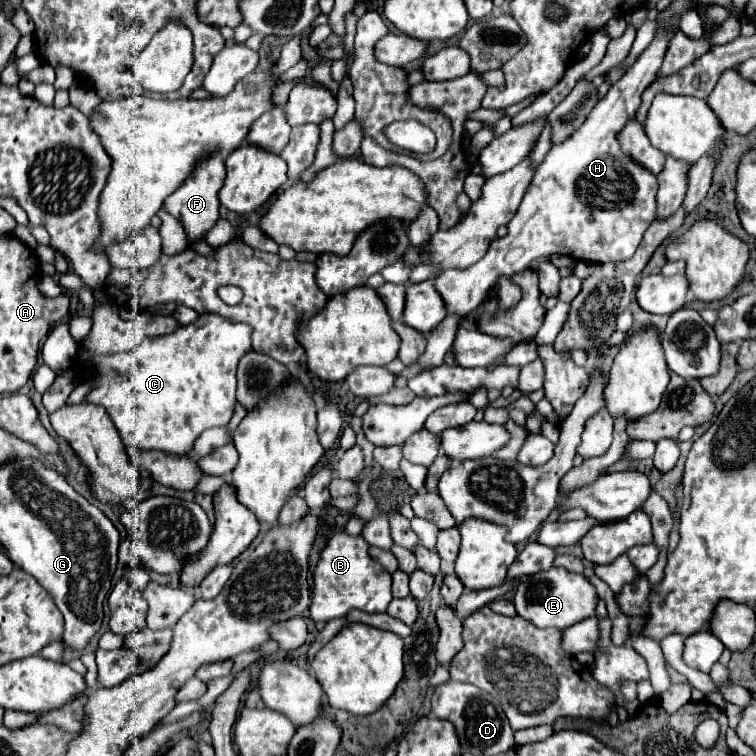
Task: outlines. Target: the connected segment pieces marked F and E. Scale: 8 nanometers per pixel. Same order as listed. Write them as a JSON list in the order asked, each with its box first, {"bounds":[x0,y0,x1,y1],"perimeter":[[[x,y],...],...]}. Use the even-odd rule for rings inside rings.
[{"bounds":[164,156,226,242],"perimeter":[[[216,156],[214,160],[206,160],[206,164],[202,164],[202,168],[198,168],[198,172],[194,172],[194,176],[190,176],[190,180],[186,180],[182,188],[178,188],[178,192],[172,192],[164,200],[164,210],[182,222],[188,242],[204,240],[210,228],[214,228],[214,224],[218,222],[218,216],[220,216],[218,214],[218,208],[220,208],[218,188],[222,186],[224,176],[226,176],[226,170],[222,164],[222,156]]]},{"bounds":[514,566,598,630],"perimeter":[[[552,566],[546,572],[520,578],[514,594],[514,604],[516,604],[516,612],[534,626],[538,628],[554,626],[558,630],[566,630],[576,622],[582,622],[594,614],[598,604],[598,594],[586,576],[570,572],[566,568]]]}]

